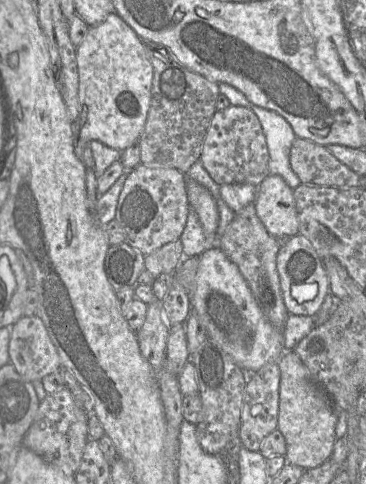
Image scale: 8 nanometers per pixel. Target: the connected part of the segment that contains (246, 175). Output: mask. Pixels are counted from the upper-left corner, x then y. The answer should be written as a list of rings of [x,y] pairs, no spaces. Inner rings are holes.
[[[234,105],[216,110],[204,140],[200,161],[219,185],[247,183],[258,187],[270,174],[269,153],[262,126],[254,112]]]

